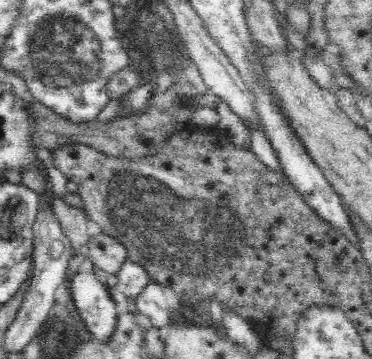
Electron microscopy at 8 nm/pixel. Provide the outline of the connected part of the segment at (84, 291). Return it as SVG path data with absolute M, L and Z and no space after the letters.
M79 271L69 287L75 307L93 339L107 343L118 322L116 303L107 284L103 284L94 271Z

